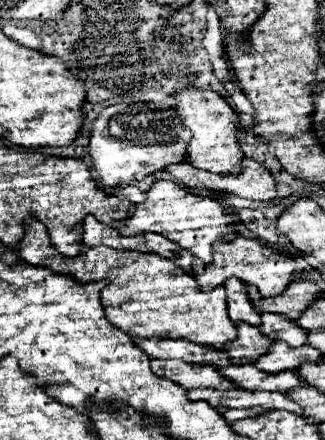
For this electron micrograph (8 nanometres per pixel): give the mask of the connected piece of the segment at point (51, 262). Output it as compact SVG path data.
M34 217L26 219L24 227L26 227L26 233L24 233L24 239L20 241L20 249L18 249L20 259L24 259L30 265L38 265L36 263L36 253L38 251L34 251L34 249L48 247L48 253L54 253L54 255L48 255L48 269L58 271L58 273L66 273L66 275L70 275L76 281L102 281L104 279L108 283L102 289L102 305L104 305L106 317L108 317L110 323L114 323L116 327L120 327L128 335L142 337L142 339L152 339L152 337L158 337L158 339L178 339L178 337L186 337L186 339L190 339L194 343L216 347L216 349L222 349L226 343L236 339L236 325L228 317L228 311L226 311L226 293L223 286L214 288L210 293L198 291L198 283L194 283L192 275L184 273L172 261L162 259L156 253L118 251L118 249L100 245L100 247L86 247L82 251L82 255L78 255L78 257L62 257L52 245L46 245L42 239L28 237L28 235L36 235L38 231L44 231L44 229L36 229L36 219Z

